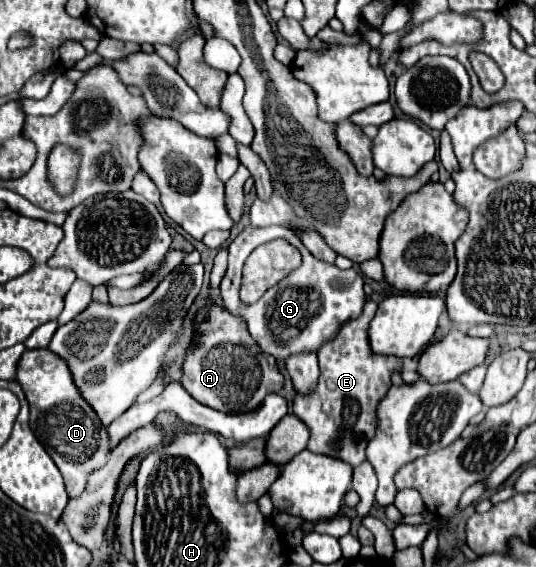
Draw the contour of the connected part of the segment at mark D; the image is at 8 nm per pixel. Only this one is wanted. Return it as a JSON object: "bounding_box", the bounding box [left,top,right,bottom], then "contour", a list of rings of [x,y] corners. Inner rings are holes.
{"bounding_box":[17,348,109,496],"contour":[[[49,348],[23,352],[17,366],[17,382],[31,406],[31,430],[61,470],[69,496],[79,496],[85,490],[87,474],[105,464],[109,454],[107,428],[105,434],[101,434],[101,420],[97,420],[97,414],[91,404],[83,400],[81,392],[77,392],[69,366],[61,356],[49,352]]]}

